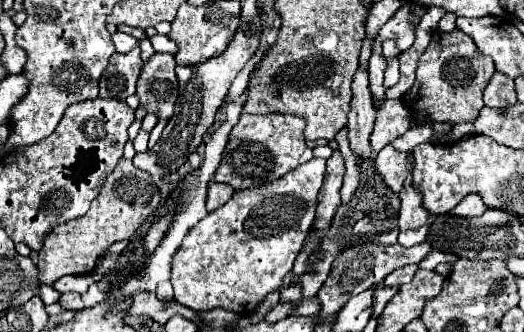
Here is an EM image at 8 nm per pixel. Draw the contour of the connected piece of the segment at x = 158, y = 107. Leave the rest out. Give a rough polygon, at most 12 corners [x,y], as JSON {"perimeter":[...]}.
{"perimeter":[[154,54],[136,94],[146,112],[168,120],[178,98],[176,60]]}

